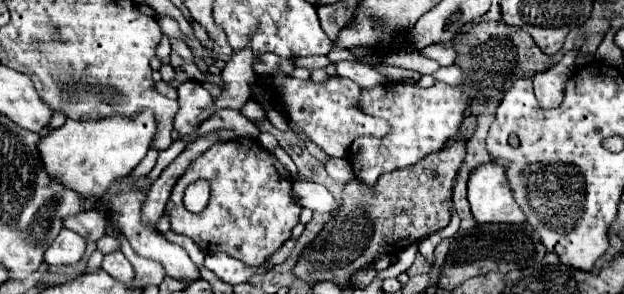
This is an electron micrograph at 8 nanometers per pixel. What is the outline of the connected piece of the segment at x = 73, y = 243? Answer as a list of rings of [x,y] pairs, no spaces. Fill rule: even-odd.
[[[64,228],[44,252],[44,262],[48,266],[76,264],[84,256],[84,248],[86,240],[82,240],[82,236],[78,236],[76,232]]]

